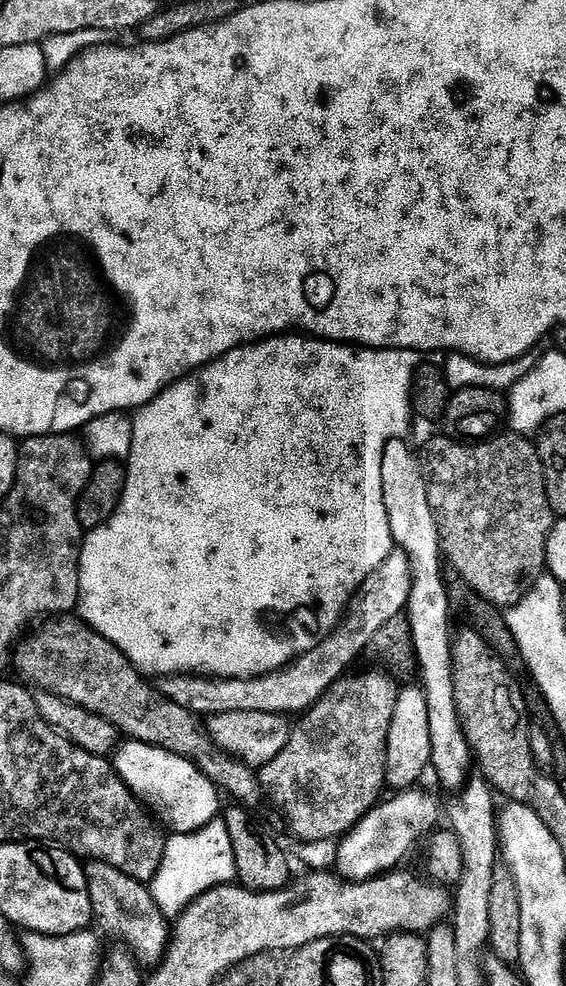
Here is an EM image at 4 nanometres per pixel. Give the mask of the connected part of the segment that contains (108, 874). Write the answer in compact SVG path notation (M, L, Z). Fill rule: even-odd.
M97 860L85 863L84 879L88 883L95 927L124 944L164 944L169 941L169 923L156 905L151 889L143 881L132 879L116 867Z

